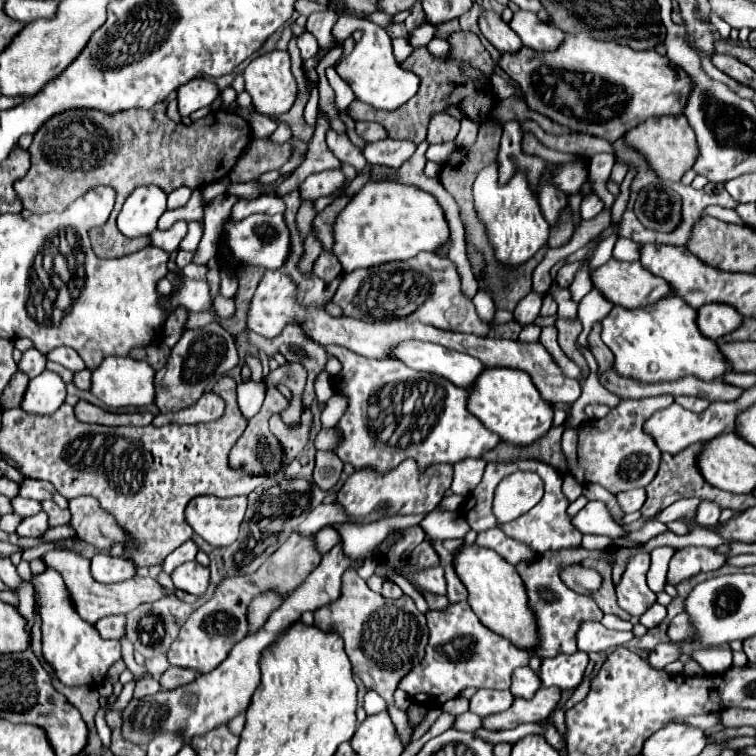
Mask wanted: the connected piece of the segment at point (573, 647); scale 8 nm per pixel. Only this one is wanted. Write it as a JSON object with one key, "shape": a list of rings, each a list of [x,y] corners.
{"shape":[[[583,547],[579,549],[562,549],[557,553],[543,553],[539,555],[539,559],[535,563],[519,563],[517,565],[517,573],[525,583],[527,589],[527,597],[529,597],[529,609],[535,613],[535,621],[537,621],[537,633],[539,633],[539,645],[537,649],[533,649],[533,655],[537,655],[539,659],[547,659],[547,657],[555,657],[559,653],[575,653],[577,651],[577,631],[579,625],[585,621],[601,621],[601,609],[597,607],[597,603],[585,595],[573,593],[559,577],[559,571],[563,565],[577,564],[586,558],[607,559],[611,566],[615,564],[617,559],[617,549],[603,549],[599,551],[589,551]]]}

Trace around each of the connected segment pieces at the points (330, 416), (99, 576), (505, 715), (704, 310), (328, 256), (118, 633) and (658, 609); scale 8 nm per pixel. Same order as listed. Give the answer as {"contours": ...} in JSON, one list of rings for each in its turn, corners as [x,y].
{"contours":[[[[333,393],[333,397],[327,401],[327,405],[321,413],[323,429],[329,429],[329,427],[337,425],[339,417],[345,413],[345,409],[347,409],[347,399],[341,393]]],[[[99,551],[91,559],[91,575],[99,583],[127,581],[127,579],[131,579],[135,575],[135,563]]],[[[541,687],[533,699],[515,699],[507,711],[485,717],[483,725],[489,731],[499,731],[499,729],[513,729],[521,723],[545,721],[555,711],[559,699],[561,699],[561,689]]],[[[707,303],[697,309],[697,325],[707,339],[717,339],[725,333],[731,333],[739,327],[739,321],[741,315],[731,305]]],[[[323,251],[323,253],[317,257],[317,261],[313,263],[313,273],[315,273],[317,277],[321,277],[325,283],[331,283],[337,275],[341,275],[341,265],[339,265],[339,261],[335,259],[333,253]]],[[[125,615],[103,617],[95,623],[95,627],[103,639],[119,639],[125,635]]],[[[655,603],[653,607],[649,607],[649,609],[639,617],[639,623],[645,625],[647,629],[653,629],[653,627],[659,627],[659,625],[663,623],[665,615],[667,615],[667,609],[665,609],[663,605]]]]}

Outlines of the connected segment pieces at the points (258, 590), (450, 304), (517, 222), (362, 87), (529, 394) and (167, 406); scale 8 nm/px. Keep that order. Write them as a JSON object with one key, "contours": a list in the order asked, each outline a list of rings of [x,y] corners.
{"contours":[[[[293,533],[255,573],[223,579],[215,587],[213,597],[201,607],[197,607],[185,621],[179,637],[173,641],[169,649],[169,663],[177,667],[197,669],[199,673],[209,673],[211,669],[215,669],[221,661],[225,661],[233,645],[239,643],[249,633],[247,625],[249,603],[257,595],[263,595],[267,591],[275,591],[279,597],[289,595],[307,579],[307,575],[319,565],[319,561],[321,555],[315,549],[315,539],[313,537],[307,539]]],[[[419,253],[407,261],[393,261],[345,273],[333,303],[343,309],[343,315],[363,319],[367,323],[391,319],[423,321],[425,325],[433,325],[437,329],[485,337],[491,325],[475,317],[475,307],[471,299],[461,293],[459,285],[461,281],[451,259],[437,257],[435,253]]],[[[497,163],[481,169],[473,183],[473,201],[479,221],[485,225],[487,239],[493,247],[495,259],[501,265],[519,267],[527,263],[541,247],[547,245],[549,225],[541,215],[539,201],[535,201],[523,173],[517,173],[507,185],[497,183]]],[[[365,21],[363,23],[363,37],[361,41],[353,47],[349,55],[337,61],[335,71],[337,75],[347,81],[347,85],[353,89],[355,97],[375,109],[385,109],[385,111],[395,111],[403,103],[407,103],[419,89],[419,77],[413,75],[411,71],[405,71],[393,55],[391,47],[391,37],[381,29],[379,25]]],[[[491,367],[483,369],[479,379],[469,387],[467,409],[493,433],[501,437],[505,443],[513,445],[531,445],[539,437],[543,437],[553,423],[553,409],[547,401],[539,397],[537,387],[531,377],[517,369]]],[[[211,323],[201,329],[191,329],[181,335],[177,345],[171,349],[171,355],[161,371],[157,371],[157,407],[161,413],[175,409],[177,403],[195,403],[213,377],[227,375],[233,367],[239,365],[239,351],[235,339],[217,323]]]]}

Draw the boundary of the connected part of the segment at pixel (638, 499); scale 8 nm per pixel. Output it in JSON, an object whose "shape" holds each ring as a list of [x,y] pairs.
{"shape":[[[631,489],[631,491],[625,491],[625,493],[617,495],[617,501],[619,501],[623,513],[635,513],[635,511],[639,511],[643,507],[645,499],[647,499],[645,489]]]}

